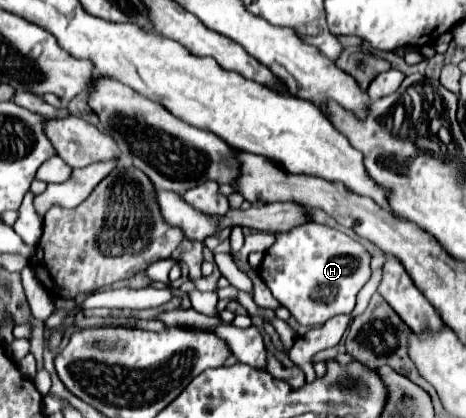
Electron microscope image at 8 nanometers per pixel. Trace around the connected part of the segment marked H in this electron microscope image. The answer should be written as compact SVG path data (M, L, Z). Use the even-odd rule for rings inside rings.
M315 222L299 224L289 232L279 232L275 244L265 252L259 266L261 278L271 294L303 326L321 326L331 316L351 314L355 296L371 278L369 252L351 236Z

